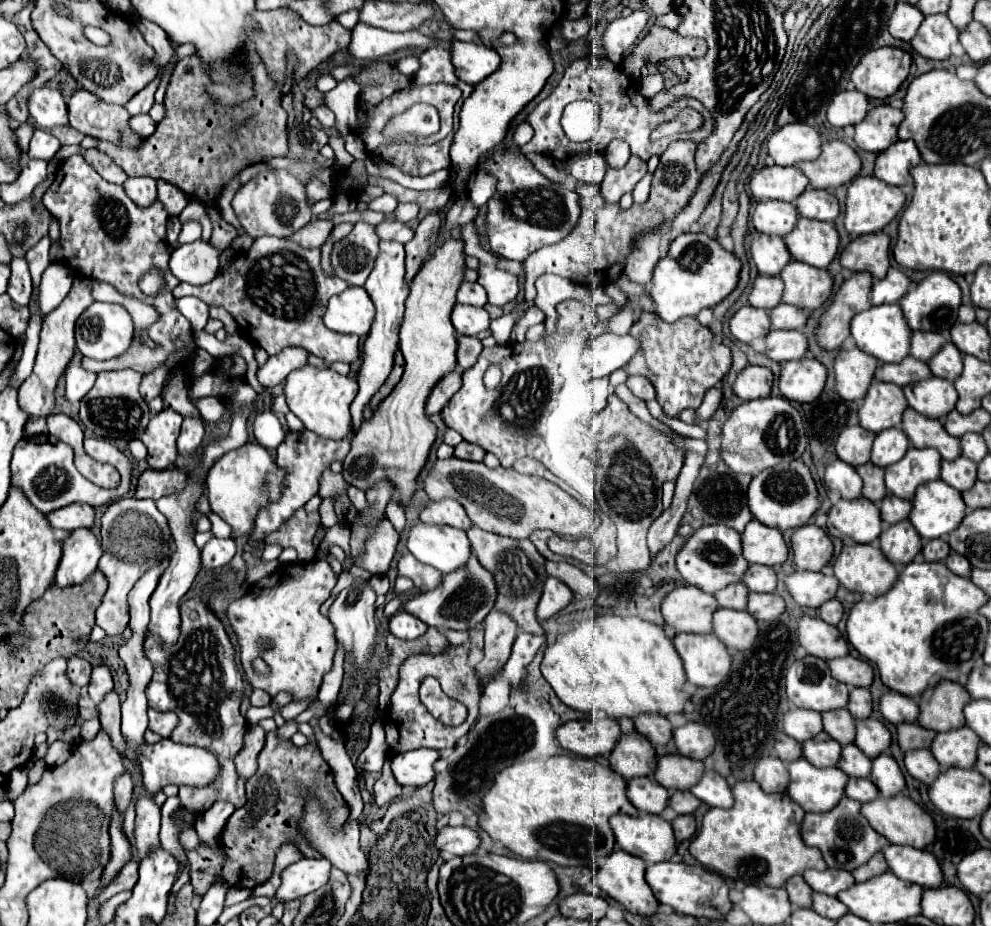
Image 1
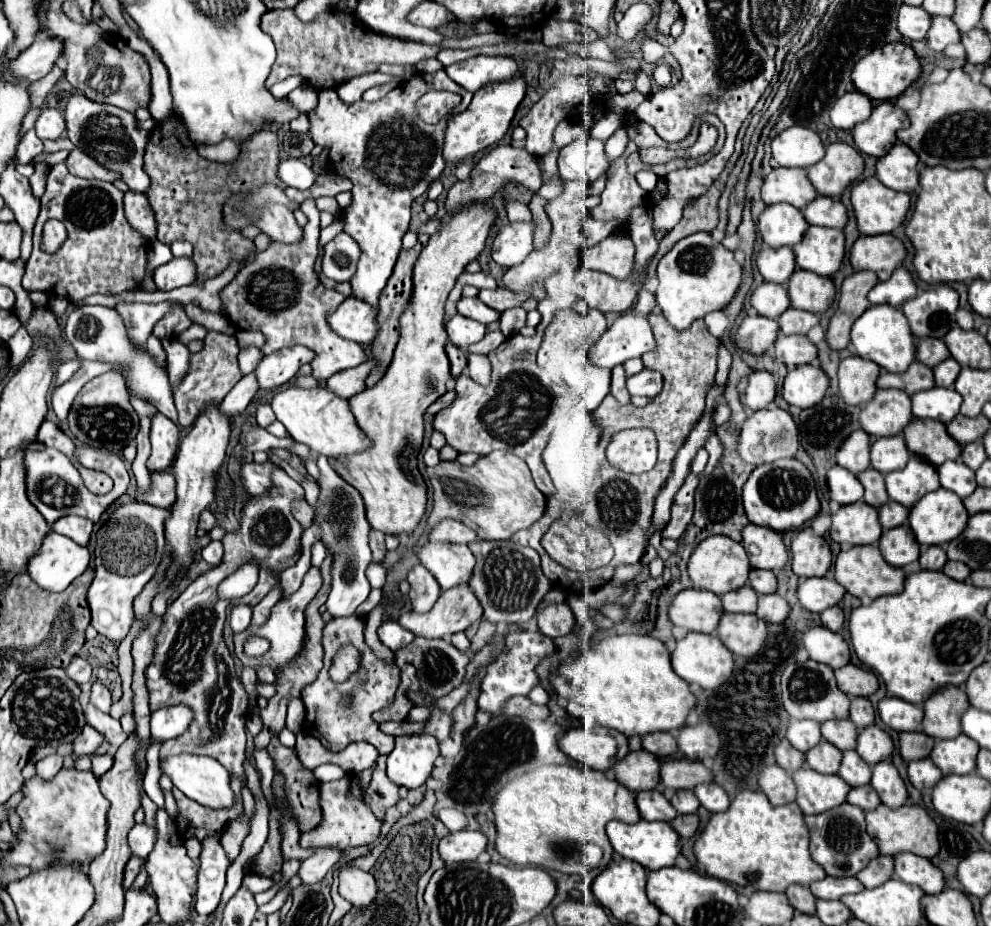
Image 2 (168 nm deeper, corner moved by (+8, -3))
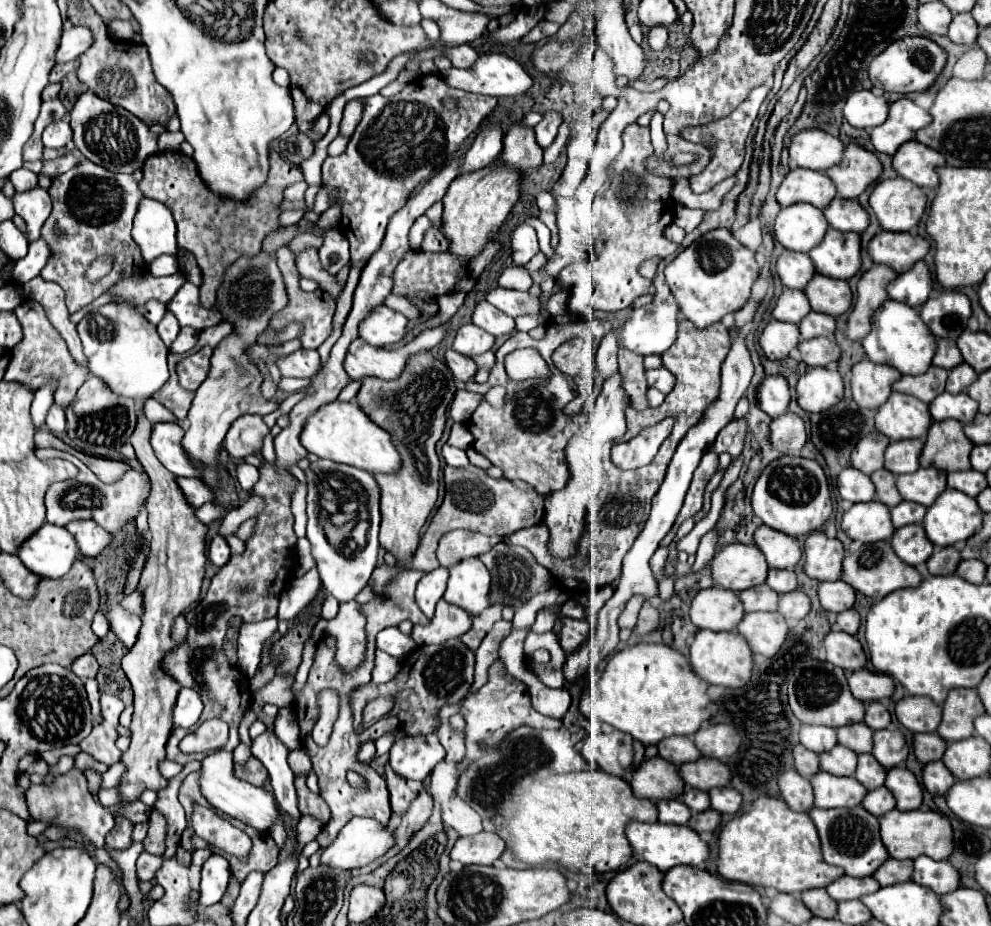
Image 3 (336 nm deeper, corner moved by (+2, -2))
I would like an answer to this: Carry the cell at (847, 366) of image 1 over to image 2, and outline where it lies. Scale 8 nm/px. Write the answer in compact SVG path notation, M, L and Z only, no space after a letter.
M848 357L840 363L838 381L840 393L848 405L864 407L876 395L876 379L880 367L862 357Z

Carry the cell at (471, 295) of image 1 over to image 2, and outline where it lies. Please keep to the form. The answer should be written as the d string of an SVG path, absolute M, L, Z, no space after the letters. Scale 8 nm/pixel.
M462 297L460 303L458 303L458 311L460 311L460 315L470 317L470 319L476 319L476 321L480 321L484 325L490 325L490 323L494 323L494 321L500 319L500 313L494 311L494 309L490 309L484 303L480 303L478 297L474 297L474 299Z

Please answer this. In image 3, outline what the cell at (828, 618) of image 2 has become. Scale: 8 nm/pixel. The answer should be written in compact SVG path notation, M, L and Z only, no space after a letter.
M854 608L850 610L844 610L836 616L836 626L848 634L856 634L858 632L858 626L860 626L860 616Z

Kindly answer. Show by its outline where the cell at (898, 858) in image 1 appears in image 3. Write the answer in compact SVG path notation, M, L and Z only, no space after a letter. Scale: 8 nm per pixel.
M918 856L914 860L912 880L916 884L932 888L938 896L942 896L946 892L954 892L956 888L960 888L958 870L954 866L950 866L950 862L946 862L946 860L936 862L928 856Z

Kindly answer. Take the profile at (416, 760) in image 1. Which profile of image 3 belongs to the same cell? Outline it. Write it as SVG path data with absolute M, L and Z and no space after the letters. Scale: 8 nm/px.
M436 732L426 736L400 736L390 750L392 770L406 780L418 782L422 782L442 758L444 746Z

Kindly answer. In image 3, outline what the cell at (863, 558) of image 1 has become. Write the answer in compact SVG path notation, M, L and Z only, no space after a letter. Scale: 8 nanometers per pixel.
M888 540L874 542L874 544L864 544L860 550L848 554L844 558L844 570L842 570L842 580L848 582L854 590L862 592L864 596L870 598L884 598L886 594L898 590L898 588L910 588L918 586L922 582L922 576L916 572L914 566L904 564L892 550Z

